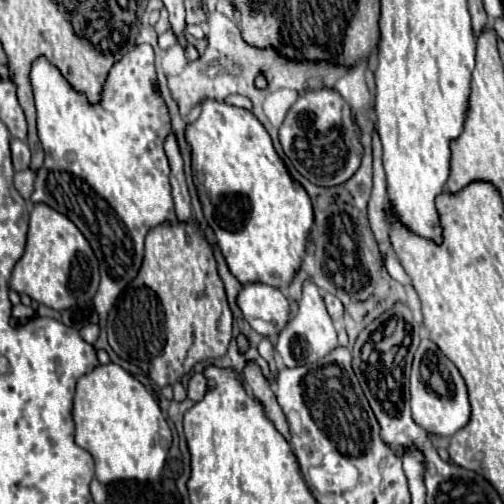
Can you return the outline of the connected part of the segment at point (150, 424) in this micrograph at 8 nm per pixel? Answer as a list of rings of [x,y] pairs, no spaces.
[[[114,362],[98,364],[92,372],[80,376],[72,416],[76,424],[76,444],[92,454],[96,478],[102,484],[124,478],[136,478],[140,482],[160,478],[172,444],[170,428],[146,386],[122,366]]]

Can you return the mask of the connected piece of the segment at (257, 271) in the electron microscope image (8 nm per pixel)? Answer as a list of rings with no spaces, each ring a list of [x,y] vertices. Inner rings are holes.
[[[208,100],[202,106],[200,118],[188,124],[186,140],[192,148],[194,182],[204,208],[204,218],[214,228],[218,246],[230,272],[242,284],[264,282],[268,286],[286,288],[300,270],[306,252],[306,240],[314,222],[314,212],[304,186],[292,180],[286,164],[276,154],[266,128],[252,112],[244,108]]]

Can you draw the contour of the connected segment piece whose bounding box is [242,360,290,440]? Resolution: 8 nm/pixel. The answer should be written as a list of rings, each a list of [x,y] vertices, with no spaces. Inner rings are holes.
[[[248,360],[248,362],[244,364],[242,376],[244,376],[246,390],[252,392],[260,402],[264,402],[264,406],[266,406],[266,410],[268,410],[268,416],[272,418],[274,426],[280,430],[280,434],[282,434],[286,440],[290,440],[288,422],[286,422],[286,418],[284,418],[284,412],[282,412],[282,408],[278,406],[276,396],[274,396],[274,392],[272,392],[272,388],[270,388],[270,382],[268,382],[266,376],[262,374],[260,366],[258,366],[254,360]]]

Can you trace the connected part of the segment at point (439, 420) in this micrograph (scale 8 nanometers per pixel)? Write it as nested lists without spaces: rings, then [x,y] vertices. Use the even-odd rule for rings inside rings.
[[[424,340],[420,346],[418,346],[418,352],[414,356],[414,362],[412,362],[412,374],[410,374],[410,394],[412,394],[412,416],[416,420],[416,424],[420,424],[428,434],[436,434],[436,436],[442,436],[442,438],[450,438],[456,430],[460,430],[460,426],[466,426],[468,424],[468,418],[470,418],[470,404],[468,404],[468,392],[466,392],[466,386],[464,386],[464,380],[460,376],[460,372],[456,370],[456,366],[438,350],[438,346],[430,340]],[[426,350],[434,350],[438,354],[438,358],[442,360],[444,368],[448,370],[450,374],[450,380],[454,384],[454,394],[450,398],[446,396],[438,396],[436,392],[432,392],[430,388],[426,388],[426,384],[422,382],[420,378],[420,360],[424,356]]]

